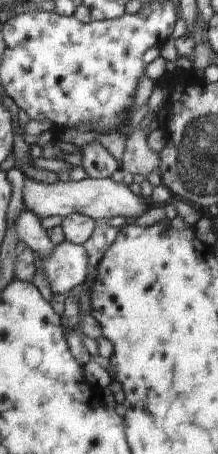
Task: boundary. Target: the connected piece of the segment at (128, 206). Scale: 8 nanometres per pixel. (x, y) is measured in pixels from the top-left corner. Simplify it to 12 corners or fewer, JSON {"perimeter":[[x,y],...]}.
{"perimeter":[[26,176],[22,202],[39,219],[80,213],[134,221],[146,200],[92,177],[46,184]]}

